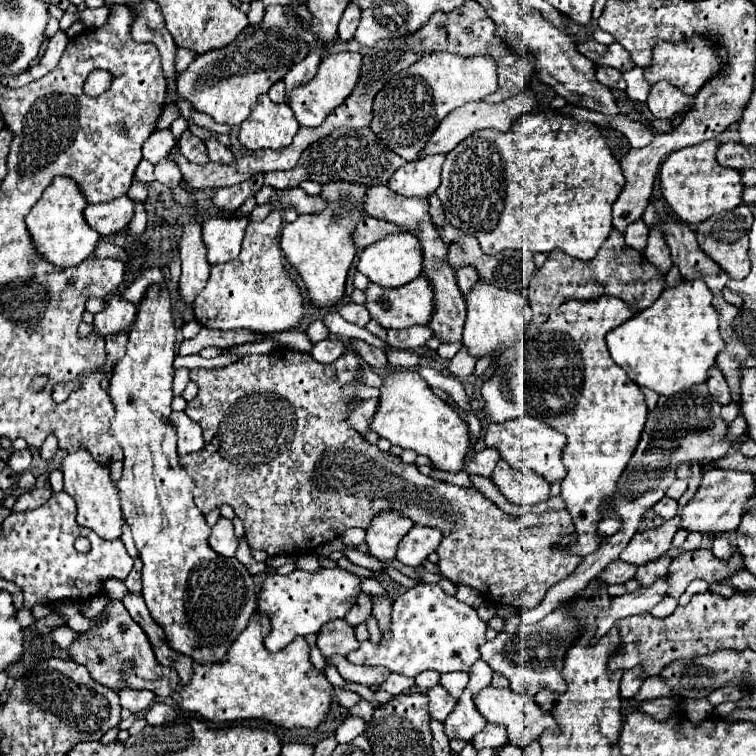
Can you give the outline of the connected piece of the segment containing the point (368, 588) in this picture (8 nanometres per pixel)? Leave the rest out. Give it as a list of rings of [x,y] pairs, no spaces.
[[[364,578],[361,580],[361,589],[363,592],[373,595],[388,597],[390,601],[393,601],[392,597],[388,595],[387,591],[378,583],[374,578]]]

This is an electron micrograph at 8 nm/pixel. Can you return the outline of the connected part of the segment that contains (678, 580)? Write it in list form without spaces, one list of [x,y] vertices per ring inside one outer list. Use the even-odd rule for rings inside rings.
[[[698,549],[698,551],[680,551],[678,557],[672,559],[668,569],[668,591],[670,597],[680,597],[686,591],[686,585],[694,579],[702,579],[706,583],[720,583],[732,577],[742,567],[742,559],[738,551],[734,557],[724,563],[712,551]]]

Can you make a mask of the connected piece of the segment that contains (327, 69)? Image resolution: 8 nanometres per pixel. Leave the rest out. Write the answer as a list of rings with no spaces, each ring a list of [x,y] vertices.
[[[334,53],[334,55],[324,57],[320,63],[320,69],[318,69],[318,75],[310,83],[300,85],[298,89],[292,91],[290,107],[292,107],[298,123],[304,127],[322,125],[322,121],[338,105],[342,105],[346,101],[346,97],[352,93],[352,89],[356,87],[358,77],[360,77],[360,67],[362,67],[362,55],[360,53]]]

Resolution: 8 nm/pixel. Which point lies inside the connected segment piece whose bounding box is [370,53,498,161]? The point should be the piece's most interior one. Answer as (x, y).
(408, 108)

